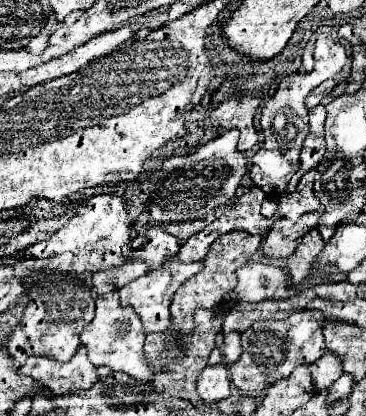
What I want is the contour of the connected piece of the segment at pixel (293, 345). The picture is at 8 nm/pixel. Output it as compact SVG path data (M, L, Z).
M299 310L285 320L255 322L251 328L241 332L243 354L229 368L233 384L245 392L259 392L267 386L273 386L273 382L279 378L287 378L293 368L301 364L313 364L325 354L323 326L327 322L339 322L339 318L323 318L323 314L315 310Z

